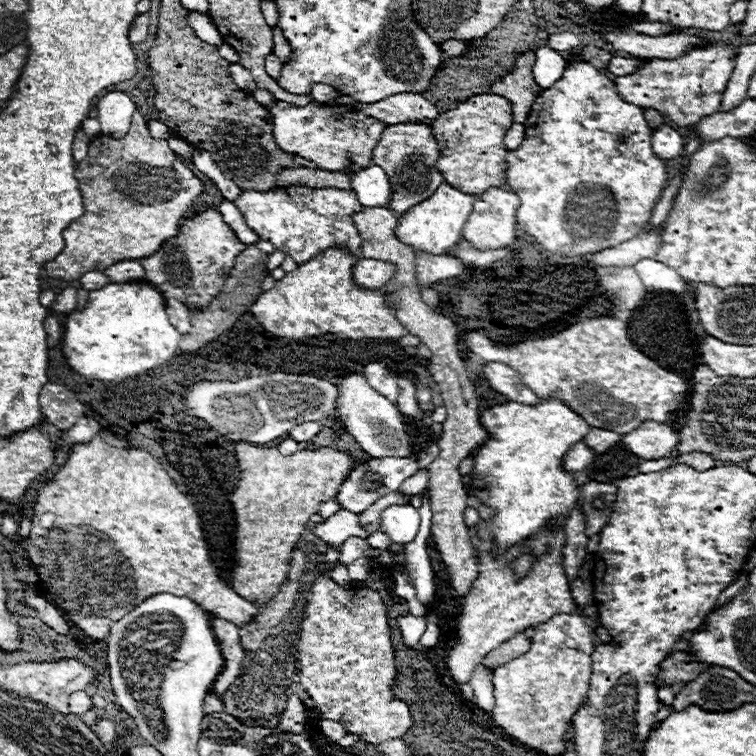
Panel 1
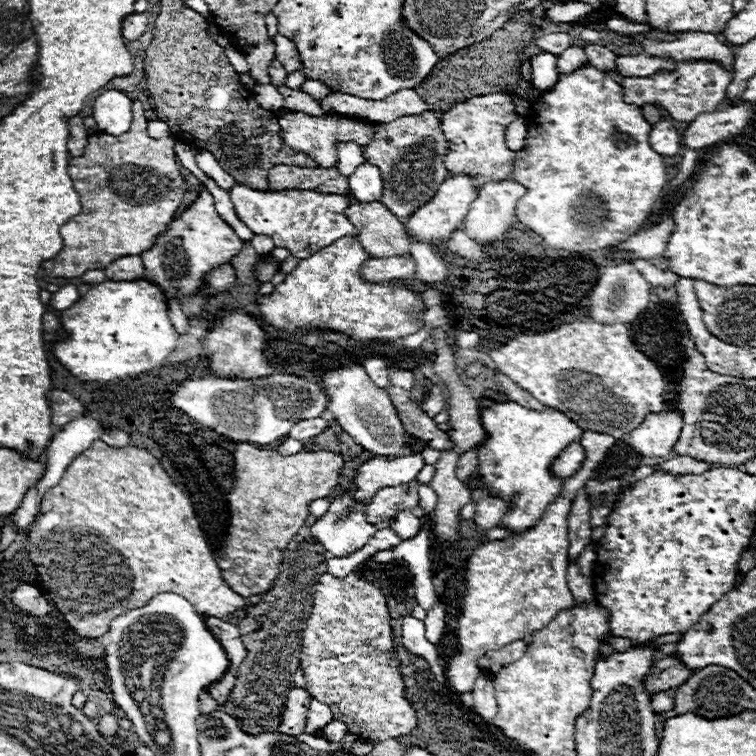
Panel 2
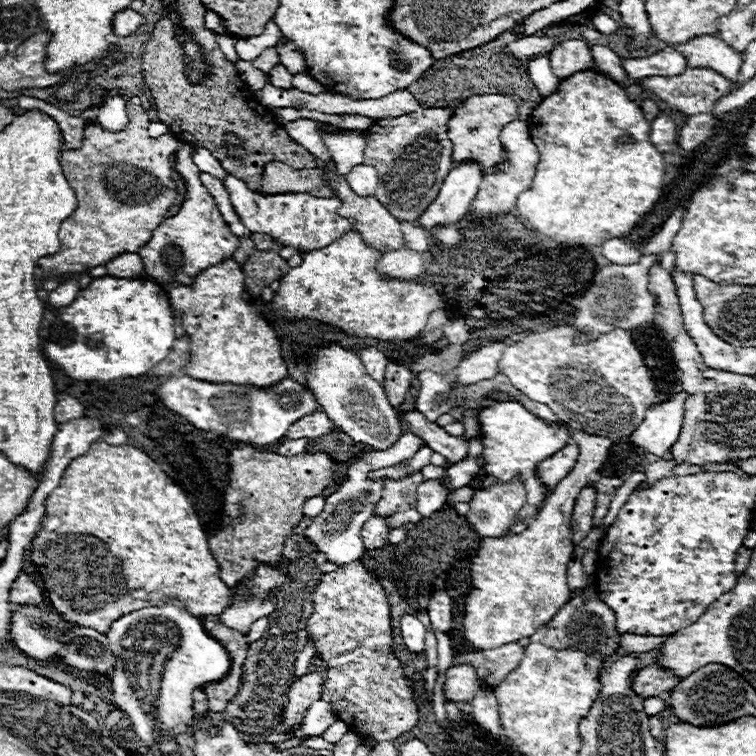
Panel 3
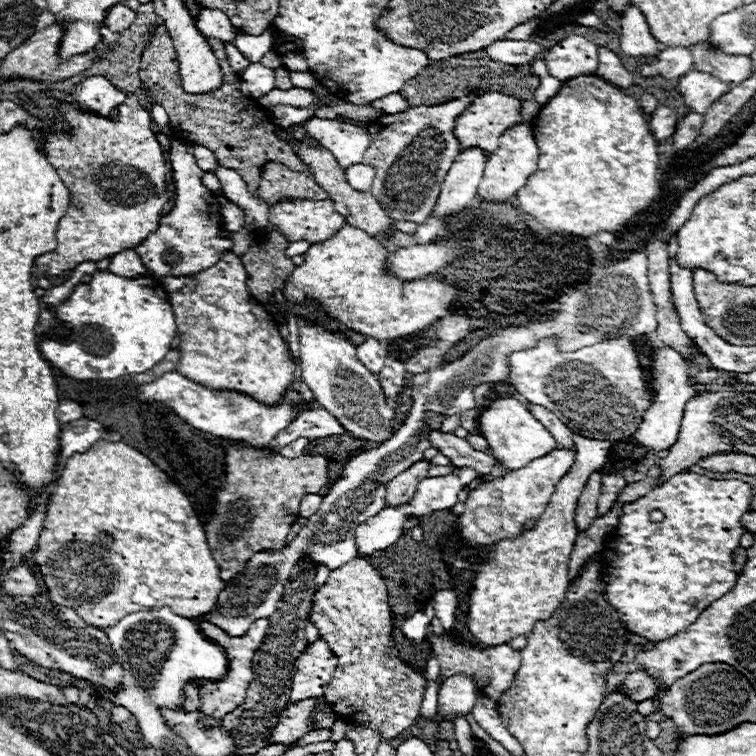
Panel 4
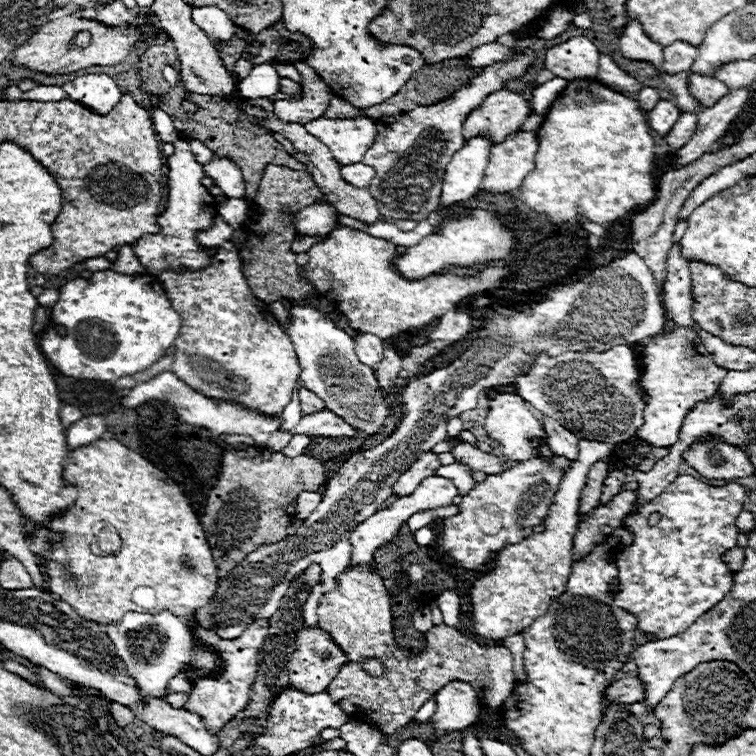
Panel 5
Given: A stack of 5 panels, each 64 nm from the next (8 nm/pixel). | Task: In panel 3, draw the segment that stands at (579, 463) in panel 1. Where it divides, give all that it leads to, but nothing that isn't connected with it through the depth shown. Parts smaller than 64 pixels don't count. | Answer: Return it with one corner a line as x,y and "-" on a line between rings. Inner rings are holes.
568,444
562,450
558,450
556,454
552,454
550,458
546,458
544,462
540,462
536,468
540,482
552,492
556,488
556,484
574,468
578,454
580,454
578,446

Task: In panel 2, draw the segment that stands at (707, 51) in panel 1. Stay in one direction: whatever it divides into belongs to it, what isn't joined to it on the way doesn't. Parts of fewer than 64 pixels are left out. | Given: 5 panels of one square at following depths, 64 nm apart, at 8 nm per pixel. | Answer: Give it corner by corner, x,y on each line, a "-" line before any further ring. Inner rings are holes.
680,62
676,72
662,72
644,78
620,78
626,102
642,106
646,102
658,104
670,112
678,122
692,122
702,112
714,112
726,98
732,74
714,62

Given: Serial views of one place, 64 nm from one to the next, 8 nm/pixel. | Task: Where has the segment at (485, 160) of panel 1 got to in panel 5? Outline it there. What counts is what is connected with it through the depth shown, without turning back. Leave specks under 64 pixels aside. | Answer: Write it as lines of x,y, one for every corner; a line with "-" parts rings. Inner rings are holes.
512,90
494,92
478,110
470,112
470,118
466,118
464,138
470,140
474,134
486,134
494,144
498,144
508,134
518,132
528,114
530,106
520,94

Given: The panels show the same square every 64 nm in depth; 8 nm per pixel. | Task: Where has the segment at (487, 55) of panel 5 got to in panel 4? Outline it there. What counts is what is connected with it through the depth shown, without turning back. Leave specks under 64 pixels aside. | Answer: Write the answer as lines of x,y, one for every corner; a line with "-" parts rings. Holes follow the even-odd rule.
496,40
492,42
490,46
484,48
488,58
490,60
496,60
496,62
504,62
504,64
528,64
532,62
542,46
536,44
536,42
508,42
508,40

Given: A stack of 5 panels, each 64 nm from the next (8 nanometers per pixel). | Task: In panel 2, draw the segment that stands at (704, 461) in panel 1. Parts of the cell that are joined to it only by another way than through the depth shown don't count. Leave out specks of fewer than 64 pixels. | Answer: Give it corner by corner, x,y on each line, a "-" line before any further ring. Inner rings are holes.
676,456
676,458
656,464
658,472
668,472
668,474
698,474
698,472
706,472
708,468
710,468
710,464
696,462
688,456

